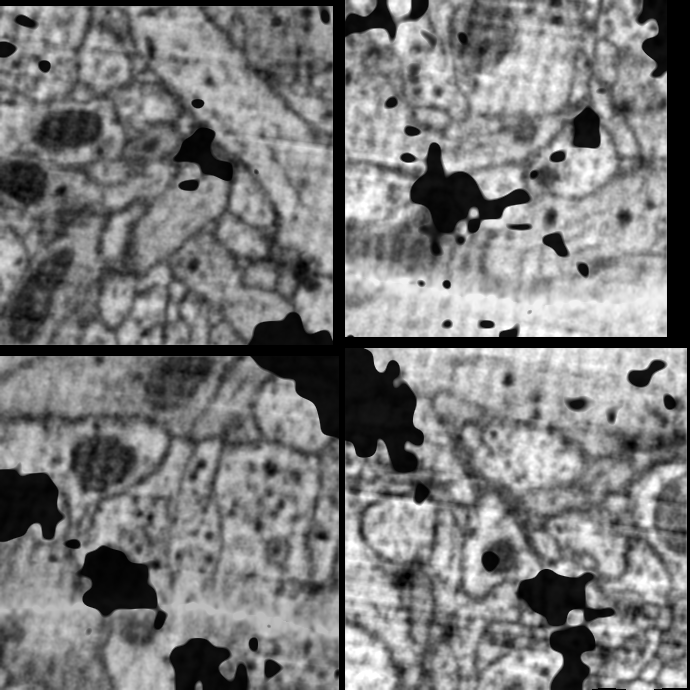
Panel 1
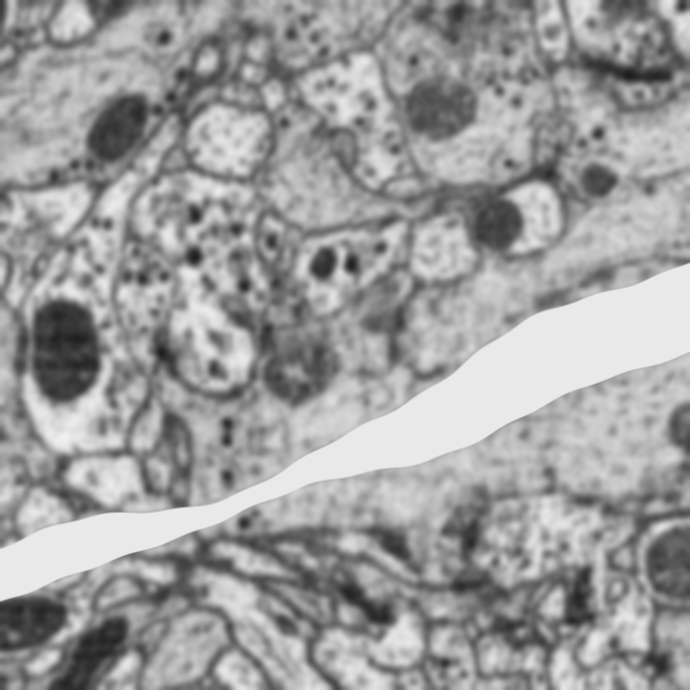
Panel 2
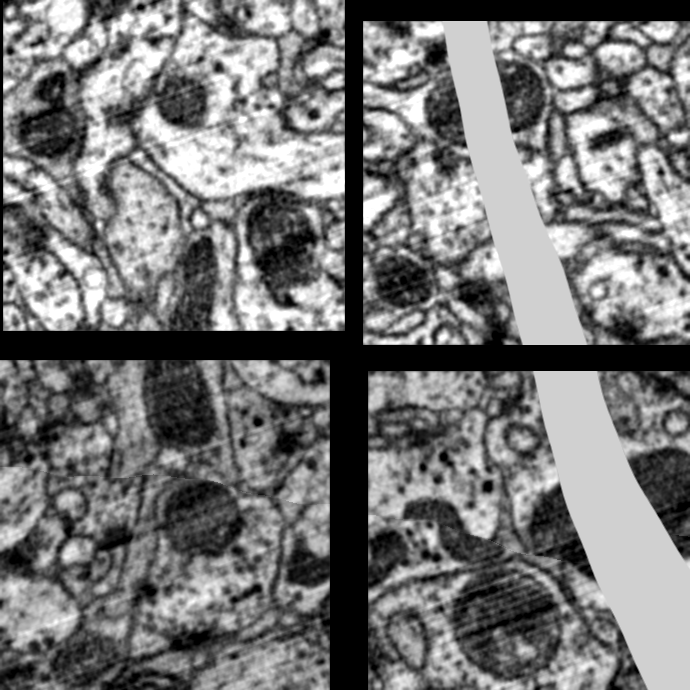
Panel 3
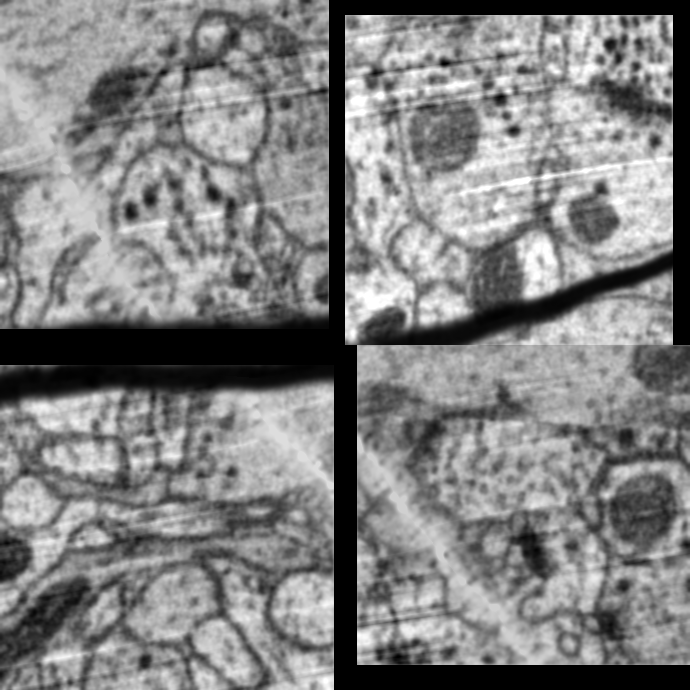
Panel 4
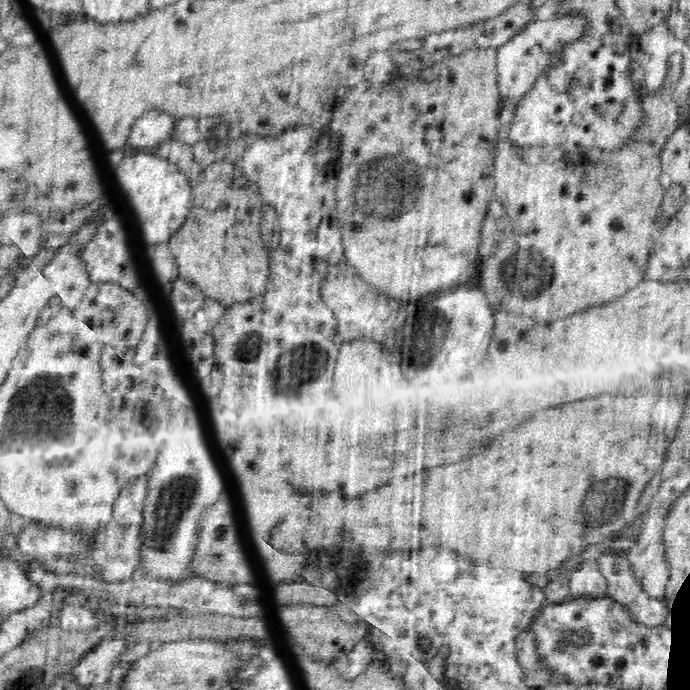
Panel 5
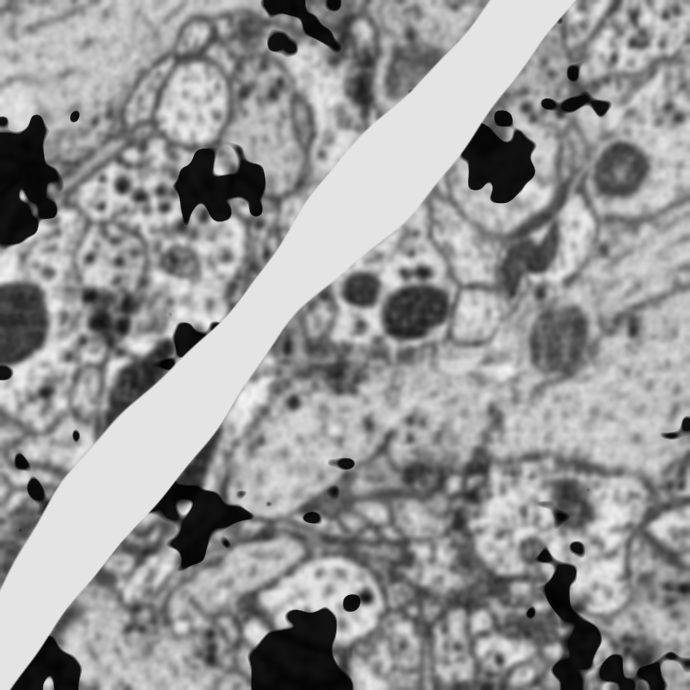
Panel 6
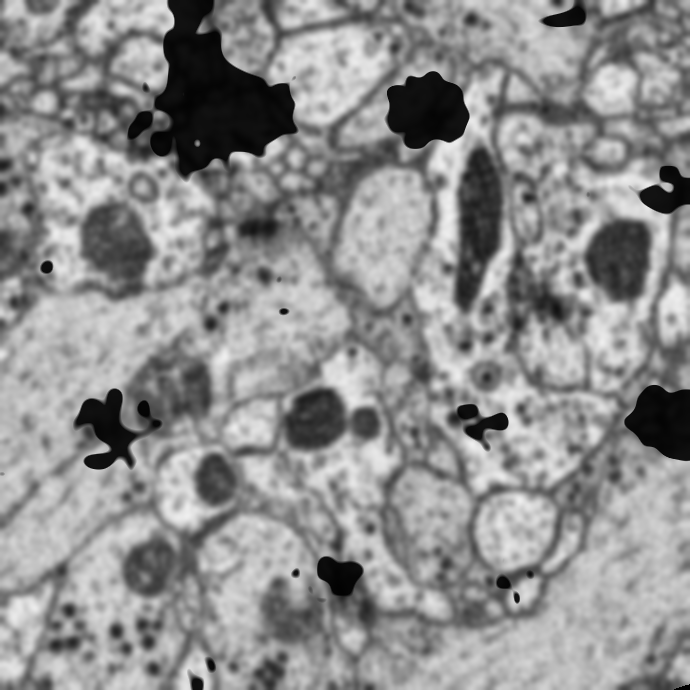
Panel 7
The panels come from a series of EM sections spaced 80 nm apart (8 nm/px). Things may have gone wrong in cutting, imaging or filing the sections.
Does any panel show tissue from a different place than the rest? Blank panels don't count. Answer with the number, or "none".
3

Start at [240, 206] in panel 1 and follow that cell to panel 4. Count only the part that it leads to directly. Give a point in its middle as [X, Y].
[215, 639]

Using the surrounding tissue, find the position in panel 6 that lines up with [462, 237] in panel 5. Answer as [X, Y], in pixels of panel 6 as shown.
[547, 166]

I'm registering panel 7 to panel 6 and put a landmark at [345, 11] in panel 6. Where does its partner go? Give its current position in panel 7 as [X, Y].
[377, 653]

